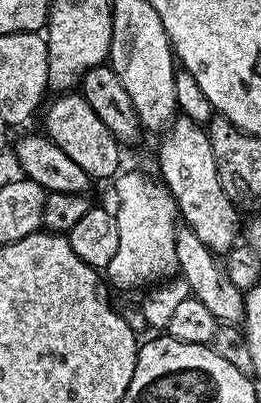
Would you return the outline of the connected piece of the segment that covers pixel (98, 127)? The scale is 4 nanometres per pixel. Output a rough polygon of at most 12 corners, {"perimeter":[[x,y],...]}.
{"perimeter":[[82,93],[46,103],[42,129],[92,180],[114,179],[121,143]]}

